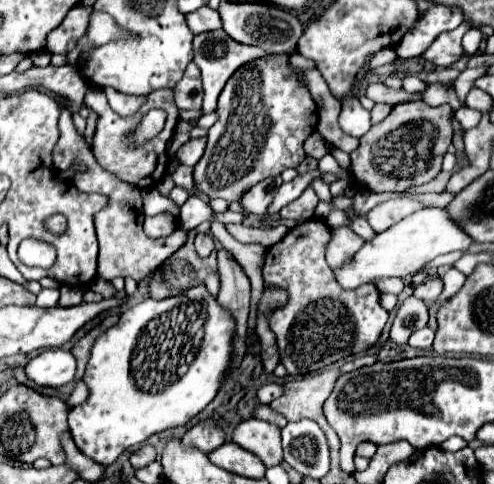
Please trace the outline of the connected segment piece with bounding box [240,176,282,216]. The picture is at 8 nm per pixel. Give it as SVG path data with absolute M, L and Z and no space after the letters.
M264 178L262 182L258 182L256 186L252 186L252 190L244 192L244 198L240 198L240 206L244 208L244 212L248 214L256 214L262 216L268 210L268 204L272 202L276 190L280 188L282 178Z

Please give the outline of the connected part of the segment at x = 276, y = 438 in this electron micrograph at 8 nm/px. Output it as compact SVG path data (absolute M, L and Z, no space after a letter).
M258 418L242 420L232 432L232 440L244 450L256 454L264 466L276 466L282 462L282 440L276 424Z

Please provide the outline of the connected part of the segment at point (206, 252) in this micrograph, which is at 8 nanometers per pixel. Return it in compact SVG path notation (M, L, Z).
M198 234L194 244L196 244L198 256L210 256L214 250L214 238L210 234Z

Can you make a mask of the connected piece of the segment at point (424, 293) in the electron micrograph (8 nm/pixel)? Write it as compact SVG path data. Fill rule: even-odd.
M428 278L424 284L414 288L414 296L424 300L424 302L432 302L432 300L436 300L440 296L442 288L444 288L442 278Z

